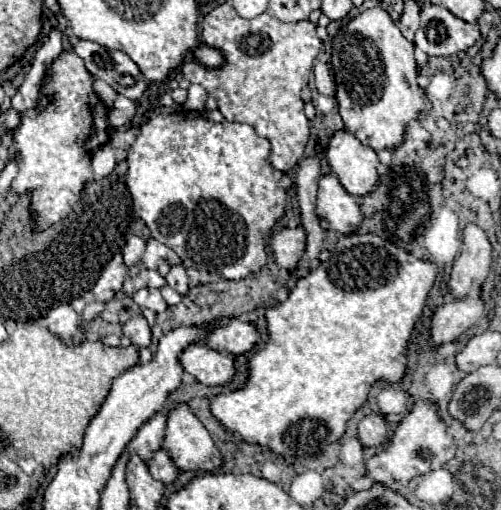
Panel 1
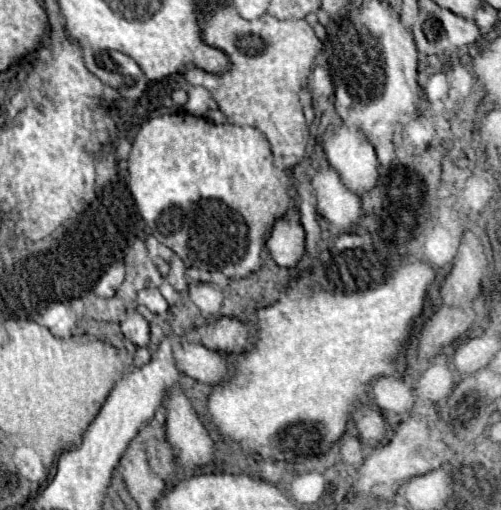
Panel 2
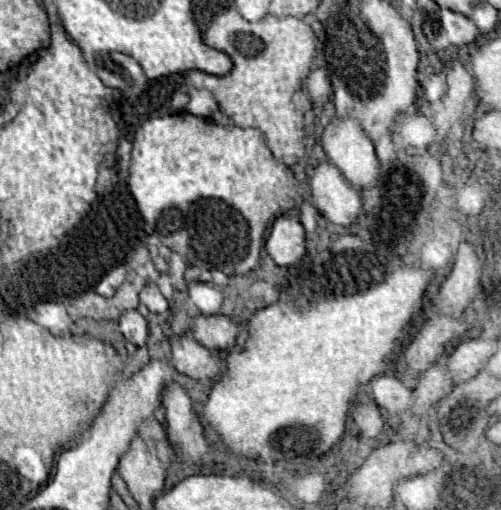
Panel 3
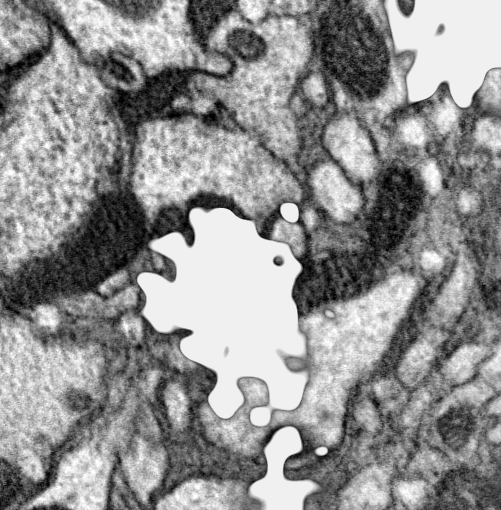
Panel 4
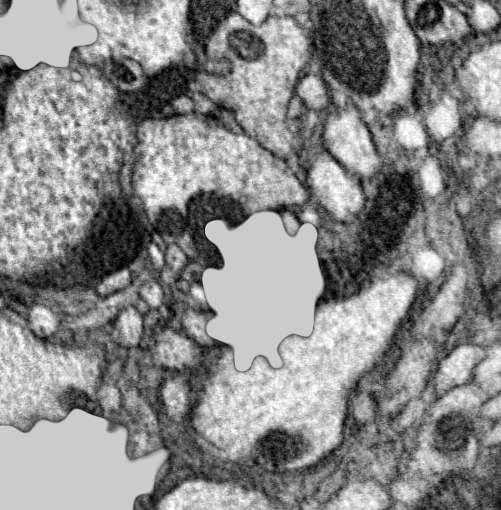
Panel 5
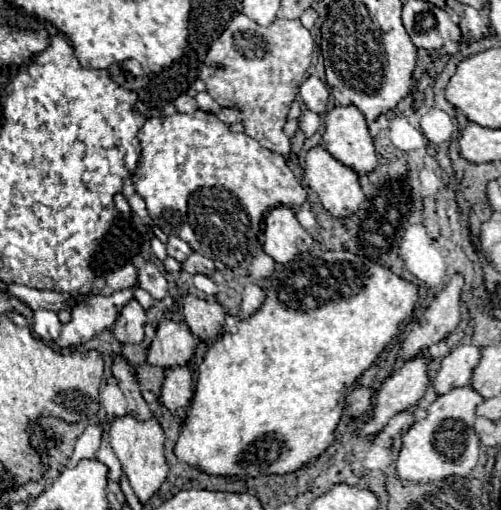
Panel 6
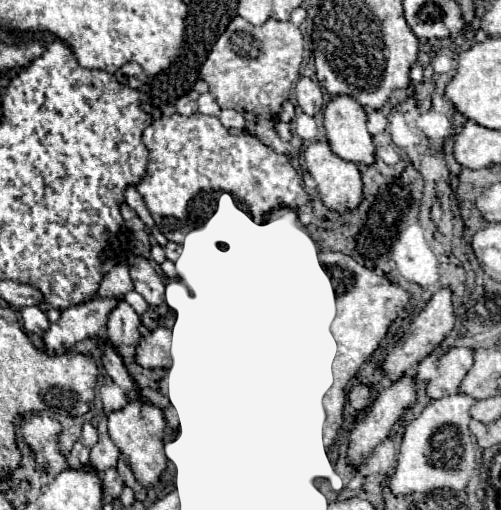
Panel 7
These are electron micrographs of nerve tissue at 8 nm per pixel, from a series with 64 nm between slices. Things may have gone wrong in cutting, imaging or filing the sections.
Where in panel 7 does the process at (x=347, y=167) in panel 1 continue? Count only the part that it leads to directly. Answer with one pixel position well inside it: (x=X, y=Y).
(x=345, y=121)

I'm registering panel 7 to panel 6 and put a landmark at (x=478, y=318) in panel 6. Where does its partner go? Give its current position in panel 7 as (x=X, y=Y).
(x=475, y=319)

